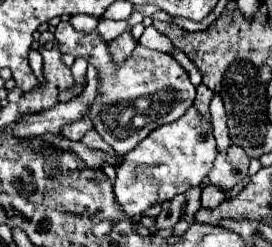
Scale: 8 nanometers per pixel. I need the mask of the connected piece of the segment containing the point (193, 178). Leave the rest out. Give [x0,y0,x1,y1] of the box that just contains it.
[114,107,218,217]

